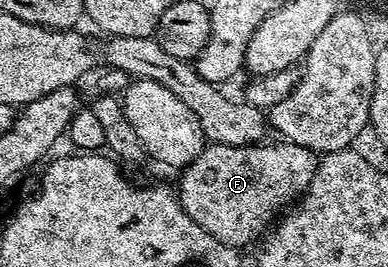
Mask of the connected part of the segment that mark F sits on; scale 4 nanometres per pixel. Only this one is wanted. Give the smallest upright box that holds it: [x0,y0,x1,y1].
[178,140,320,248]

